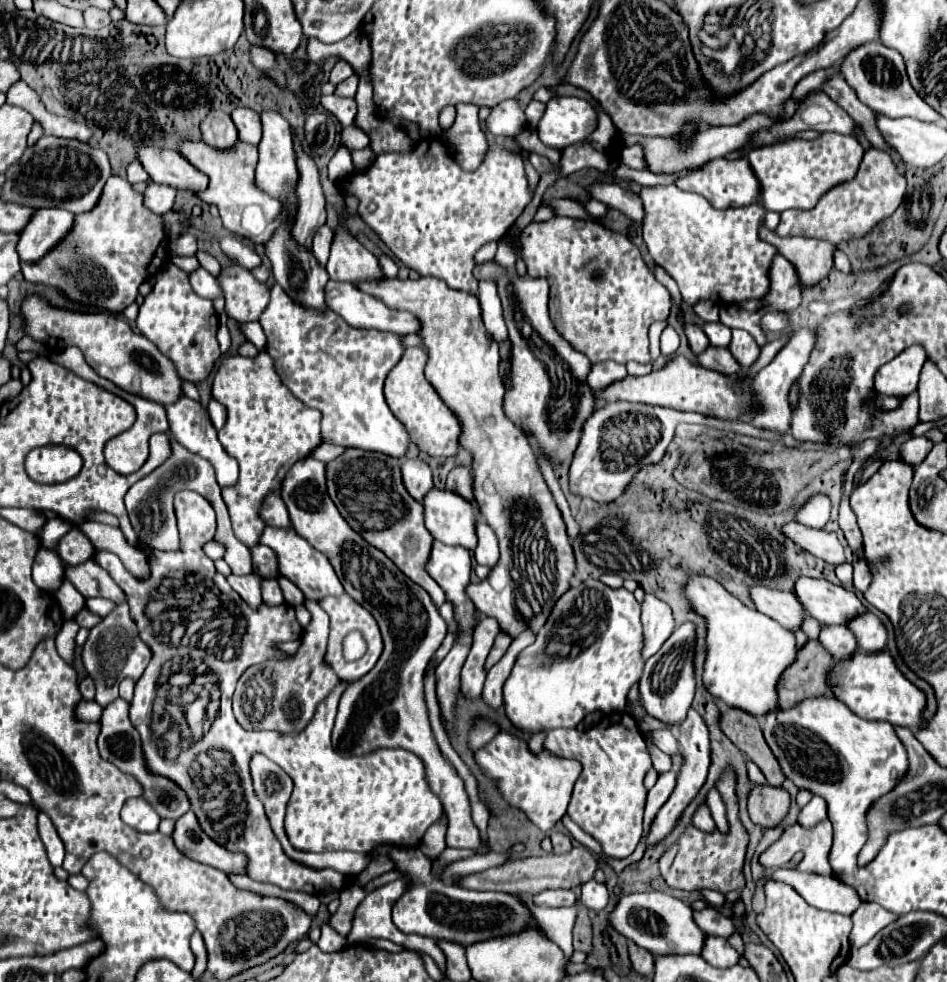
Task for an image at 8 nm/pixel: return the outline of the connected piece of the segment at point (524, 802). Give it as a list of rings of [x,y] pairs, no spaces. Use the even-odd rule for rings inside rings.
[[[499,731],[493,741],[475,753],[475,761],[481,771],[497,783],[501,797],[515,809],[521,809],[541,831],[553,829],[553,825],[565,815],[573,785],[581,773],[581,763],[575,759],[563,759],[547,749],[533,753],[525,739],[507,731]]]

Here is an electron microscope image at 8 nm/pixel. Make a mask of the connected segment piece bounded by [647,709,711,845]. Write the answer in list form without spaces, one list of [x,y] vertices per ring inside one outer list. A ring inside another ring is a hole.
[[[689,709],[685,721],[679,725],[679,751],[683,753],[685,757],[685,763],[679,771],[679,777],[677,777],[677,785],[669,797],[669,801],[661,807],[661,811],[657,813],[653,825],[651,825],[651,831],[649,831],[649,837],[647,837],[647,845],[653,845],[657,841],[661,841],[667,833],[671,833],[671,829],[675,827],[675,821],[677,817],[681,815],[681,811],[687,807],[687,803],[695,797],[695,793],[701,789],[701,785],[705,783],[707,779],[707,769],[711,765],[711,747],[709,747],[709,731],[707,731],[707,725],[703,721],[703,717],[695,711],[695,709]]]

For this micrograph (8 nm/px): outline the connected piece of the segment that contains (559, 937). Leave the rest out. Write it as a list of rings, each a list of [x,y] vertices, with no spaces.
[[[519,895],[521,901],[531,909],[533,917],[539,921],[541,929],[545,929],[545,935],[555,941],[557,945],[561,945],[565,957],[571,957],[573,953],[573,945],[571,945],[571,929],[575,925],[577,919],[577,911],[579,907],[563,907],[563,909],[549,909],[549,907],[537,907],[531,903],[529,897]]]

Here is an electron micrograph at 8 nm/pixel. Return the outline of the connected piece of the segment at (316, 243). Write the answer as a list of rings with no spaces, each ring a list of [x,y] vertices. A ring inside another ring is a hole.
[[[329,225],[319,227],[313,237],[313,255],[317,257],[317,261],[321,261],[321,265],[325,265],[329,259],[331,243],[333,243],[333,229]]]

